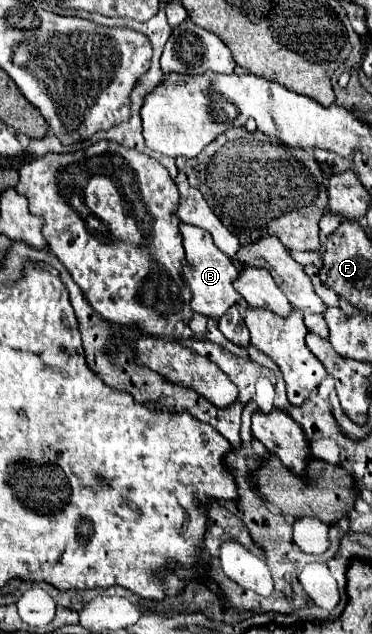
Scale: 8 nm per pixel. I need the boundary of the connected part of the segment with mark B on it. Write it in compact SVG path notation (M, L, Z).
M180 223L180 233L184 237L184 249L186 249L186 259L188 259L188 265L184 267L184 281L192 289L190 307L194 313L200 313L200 315L212 317L212 319L220 319L232 305L244 301L242 295L238 295L238 291L234 291L234 287L232 287L232 281L238 277L238 269L232 265L230 257L224 255L214 245L210 235L206 231L202 231L200 227Z

